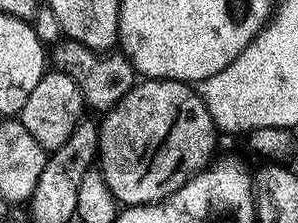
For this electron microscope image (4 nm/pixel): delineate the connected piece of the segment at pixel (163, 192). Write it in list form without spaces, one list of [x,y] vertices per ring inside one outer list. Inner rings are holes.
[[[145,79],[134,85],[123,98],[119,100],[110,111],[104,112],[100,120],[97,132],[97,154],[99,156],[99,170],[107,181],[111,193],[117,198],[118,204],[131,207],[141,207],[144,203],[160,203],[162,199],[171,196],[171,189],[181,188],[179,181],[192,179],[191,167],[195,169],[195,175],[206,170],[210,166],[209,158],[213,155],[213,146],[219,138],[213,125],[211,113],[207,113],[207,105],[201,100],[200,94],[190,84],[181,83],[178,79]],[[175,105],[181,105],[181,129],[185,131],[185,151],[177,153],[171,147],[163,151],[163,155],[157,157],[153,169],[141,179],[133,171],[133,141],[141,141],[143,135],[143,119],[153,119],[155,111],[175,111]],[[193,133],[193,151],[189,149]],[[167,153],[175,153],[177,163],[171,163],[167,159]],[[168,181],[171,185],[163,185]]]

